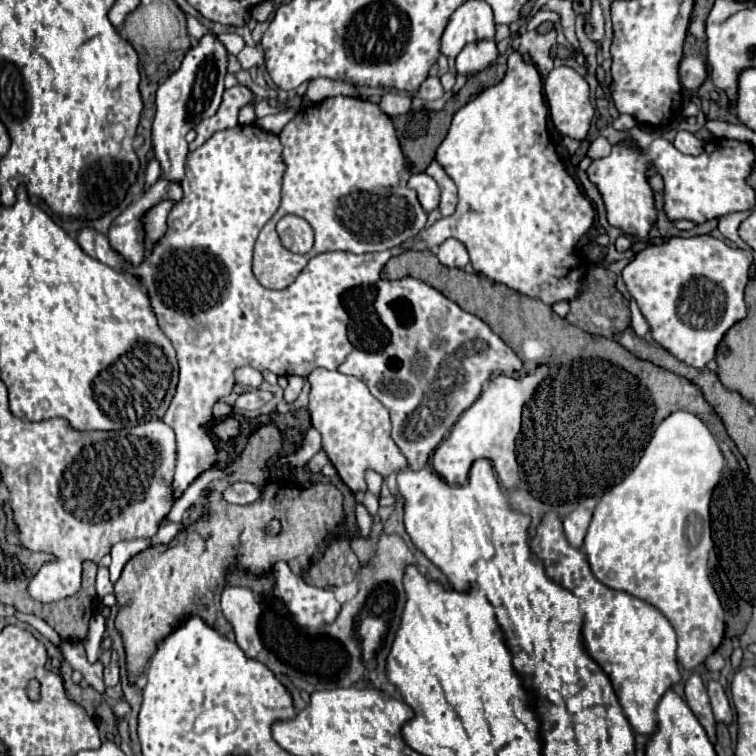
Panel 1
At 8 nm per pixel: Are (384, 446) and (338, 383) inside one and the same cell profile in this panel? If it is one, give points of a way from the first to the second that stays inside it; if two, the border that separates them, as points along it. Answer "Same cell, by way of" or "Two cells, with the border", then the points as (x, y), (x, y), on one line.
Same cell, by way of (347, 440), (357, 408)

